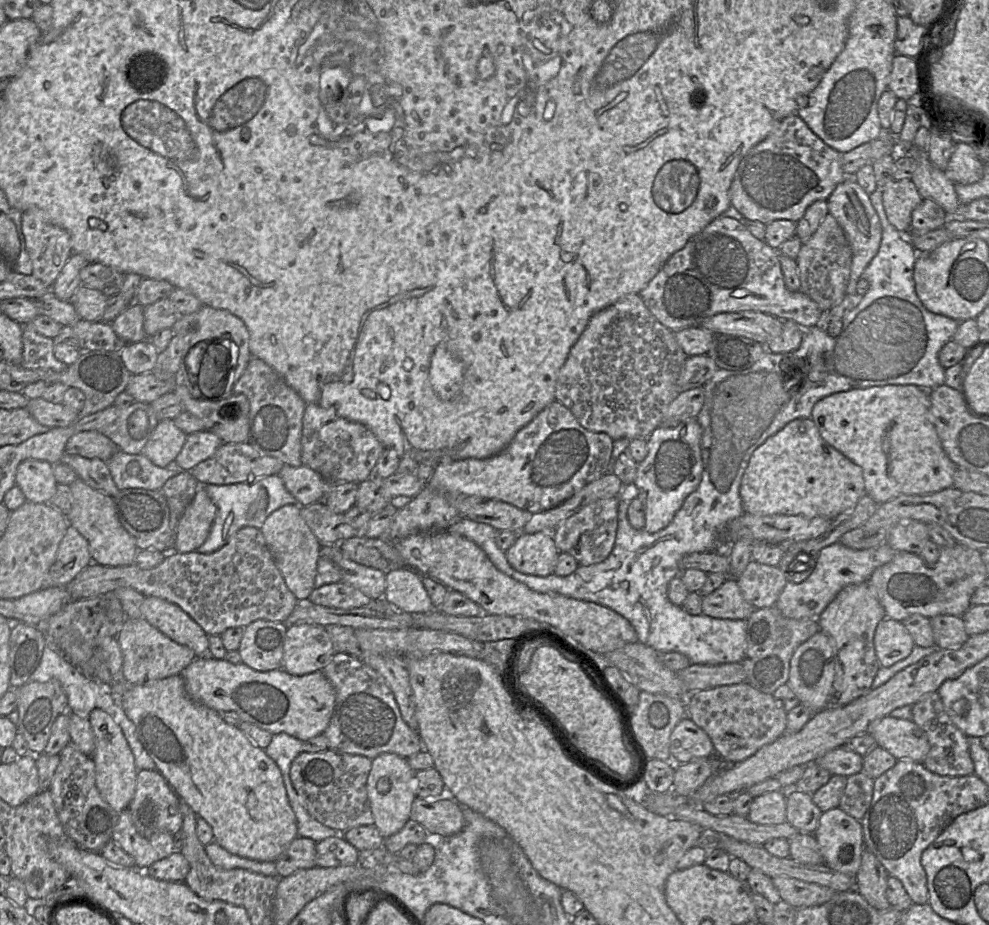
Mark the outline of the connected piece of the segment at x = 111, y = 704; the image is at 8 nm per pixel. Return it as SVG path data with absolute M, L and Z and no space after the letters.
M46 646L44 648L40 663L34 673L31 675L29 681L47 682L51 679L56 679L61 684L67 695L69 711L72 714L79 717L89 718L89 714L92 710L101 709L112 717L114 722L121 728L124 737L134 755L137 773L139 770L158 771L154 761L139 741L135 725L126 716L125 711L119 705L118 700L109 694L110 686L99 685L94 681L87 679L64 657L60 651L54 651Z

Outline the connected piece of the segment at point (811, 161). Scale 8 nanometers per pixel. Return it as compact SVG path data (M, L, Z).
M798 114L789 115L741 159L729 190L731 205L746 219L765 225L781 219L797 223L811 204L827 200L836 186L848 177L840 165L840 155L824 143Z

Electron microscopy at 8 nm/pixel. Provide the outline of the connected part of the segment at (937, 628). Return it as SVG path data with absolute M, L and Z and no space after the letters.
M937 615L931 618L930 621L937 649L958 648L970 637L965 630L962 617Z

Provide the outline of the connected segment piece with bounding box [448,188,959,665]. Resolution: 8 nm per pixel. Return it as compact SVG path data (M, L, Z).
M876 188L869 195L882 228L879 250L861 275L862 279L868 281L869 289L859 304L842 319L841 333L837 337L831 337L816 326L802 328L802 341L795 351L764 353L756 363L742 370L718 369L703 385L704 404L696 417L702 429L701 480L697 489L684 500L666 527L653 533L633 528L629 523L627 511L635 486L633 484L623 486L618 495L617 531L612 551L604 561L588 566L579 565L574 572L566 576L558 576L555 573L535 576L516 571L509 564L505 552L495 542L496 529L488 524L463 518L448 530L476 543L498 570L534 591L557 593L612 609L631 623L639 642L652 647L657 652L679 652L685 655L691 664L740 663L747 647L746 621L718 619L704 614L690 615L682 607L669 601L667 586L672 578L679 576L679 562L683 556L724 549L724 546L720 546L720 539L725 525L743 513L740 485L752 453L768 437L777 433L790 421L810 418L814 405L831 394L886 385L936 388L943 385L945 381L945 368L939 363L938 355L942 347L953 338L959 322L928 311L918 298L913 279L918 252L909 241L908 233L900 233L888 221L882 203L882 189Z

